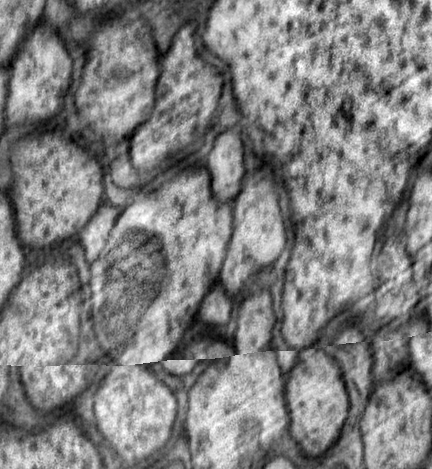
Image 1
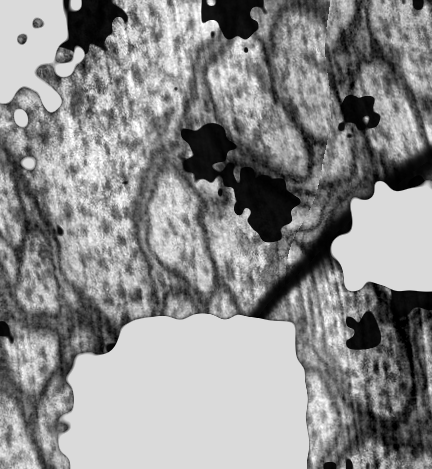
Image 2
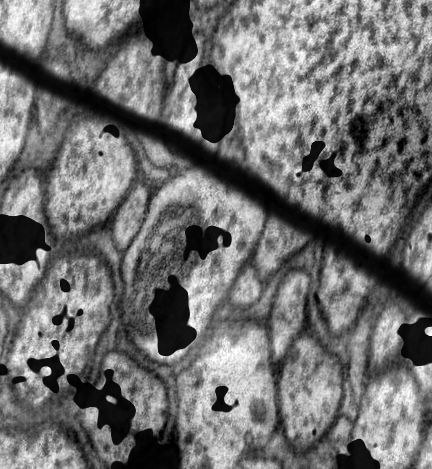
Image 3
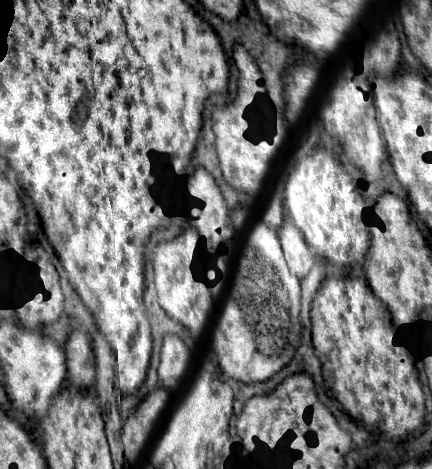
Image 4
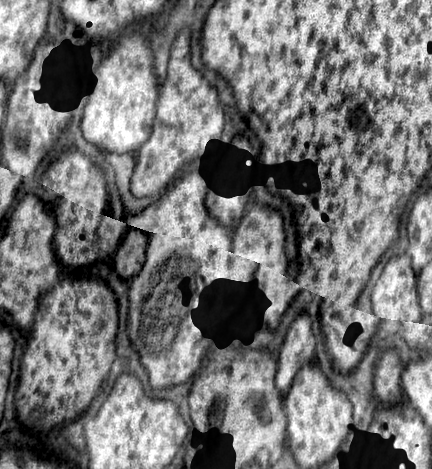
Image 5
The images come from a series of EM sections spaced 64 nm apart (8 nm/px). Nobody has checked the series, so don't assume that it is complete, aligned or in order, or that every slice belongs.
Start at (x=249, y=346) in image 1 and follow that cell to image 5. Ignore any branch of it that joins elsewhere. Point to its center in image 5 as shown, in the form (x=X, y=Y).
(x=297, y=351)

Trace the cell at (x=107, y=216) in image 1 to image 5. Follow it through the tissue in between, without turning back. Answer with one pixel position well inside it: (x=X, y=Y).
(x=130, y=257)

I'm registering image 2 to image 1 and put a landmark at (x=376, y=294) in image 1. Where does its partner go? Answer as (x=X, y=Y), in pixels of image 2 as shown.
(x=56, y=287)

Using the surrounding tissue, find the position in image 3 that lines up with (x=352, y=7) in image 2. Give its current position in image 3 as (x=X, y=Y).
(x=71, y=1)

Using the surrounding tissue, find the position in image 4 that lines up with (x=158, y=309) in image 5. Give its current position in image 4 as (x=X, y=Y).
(x=271, y=314)

